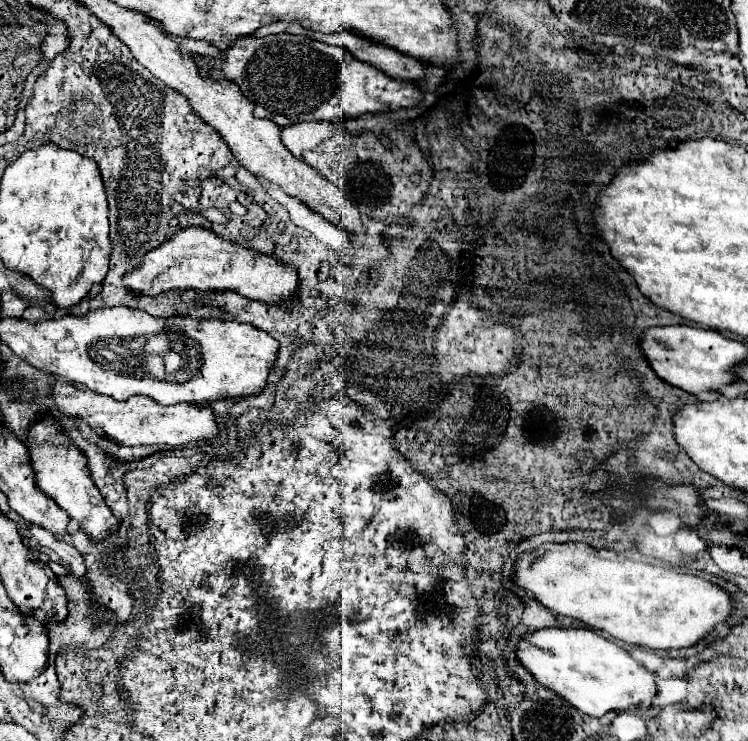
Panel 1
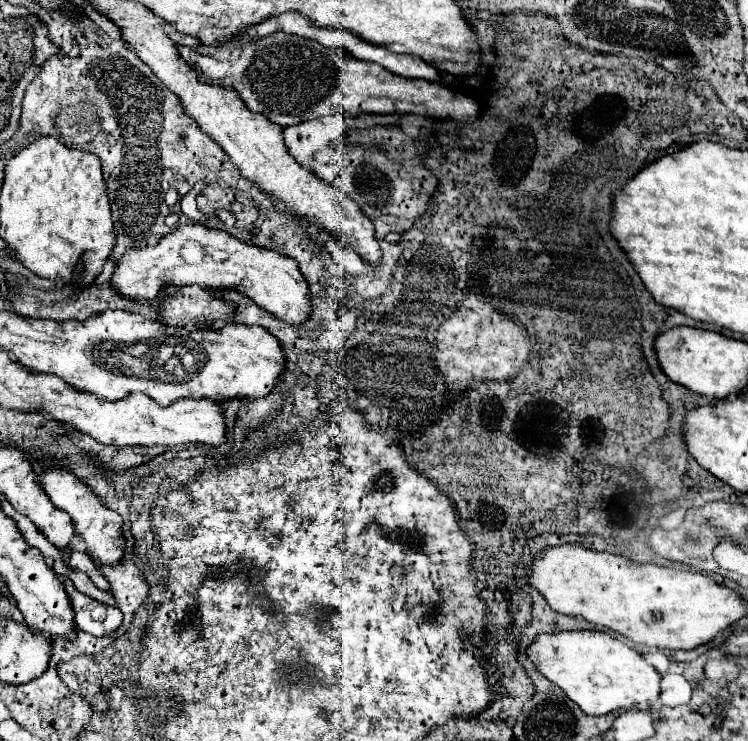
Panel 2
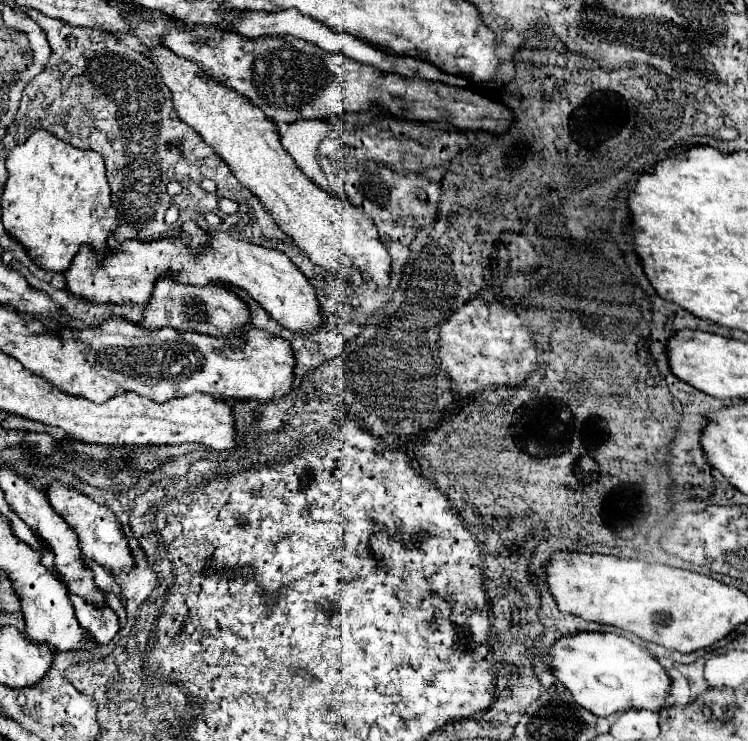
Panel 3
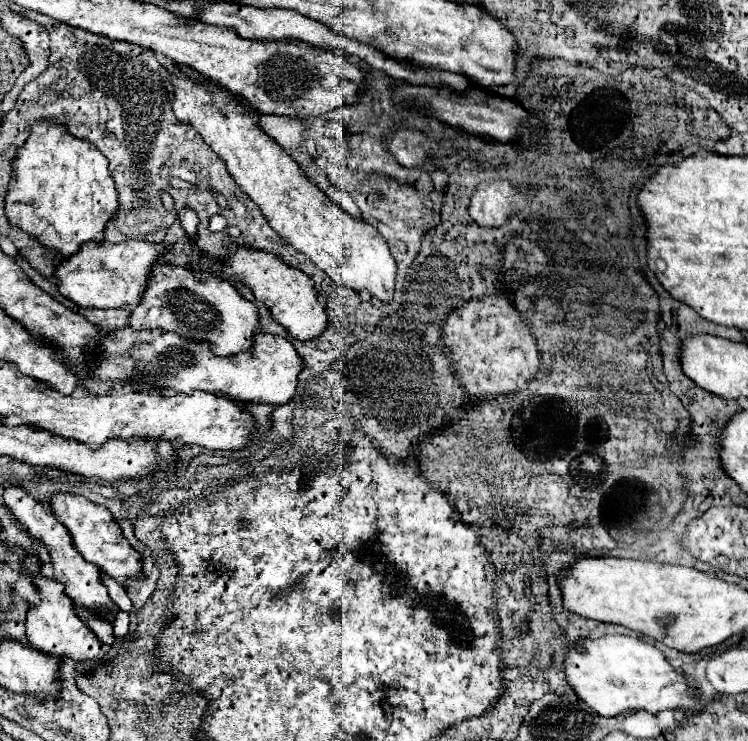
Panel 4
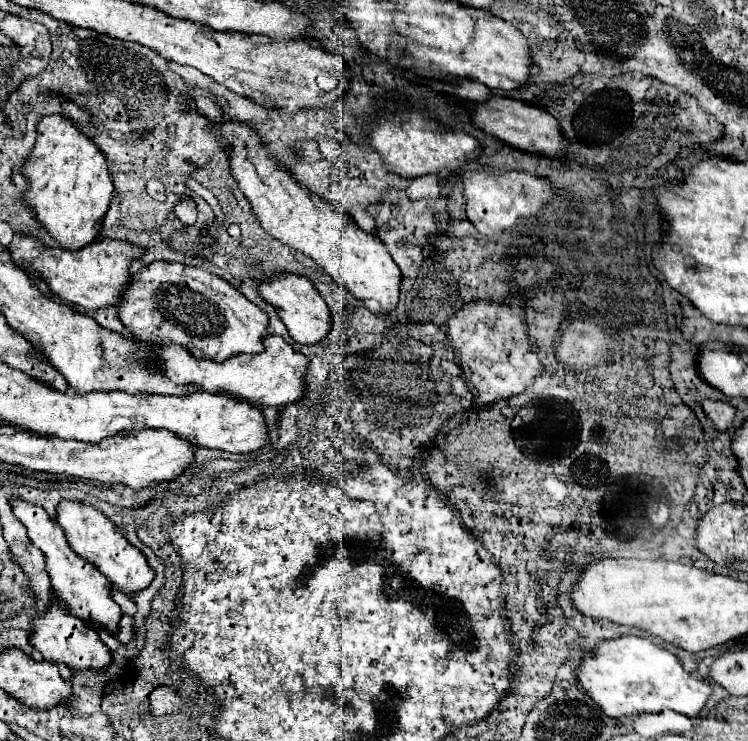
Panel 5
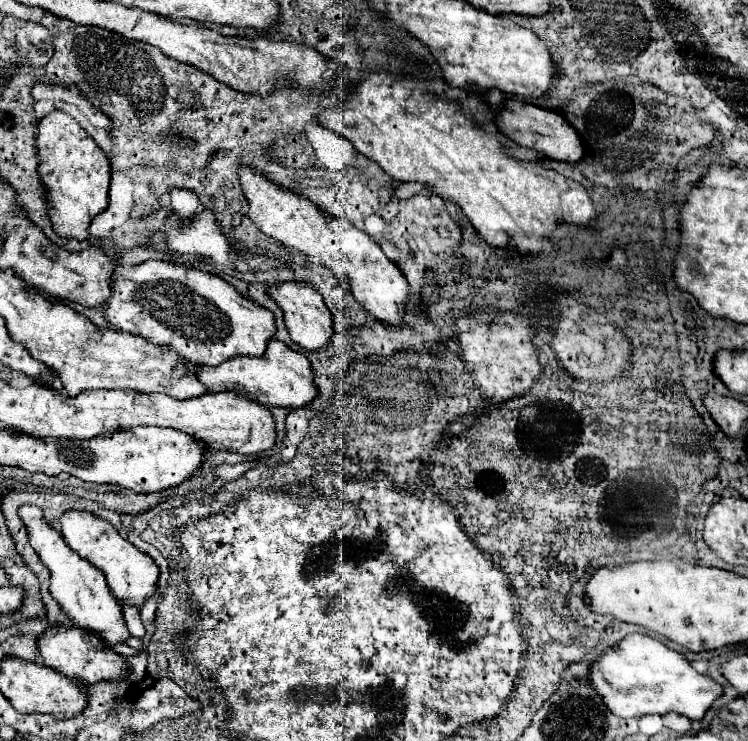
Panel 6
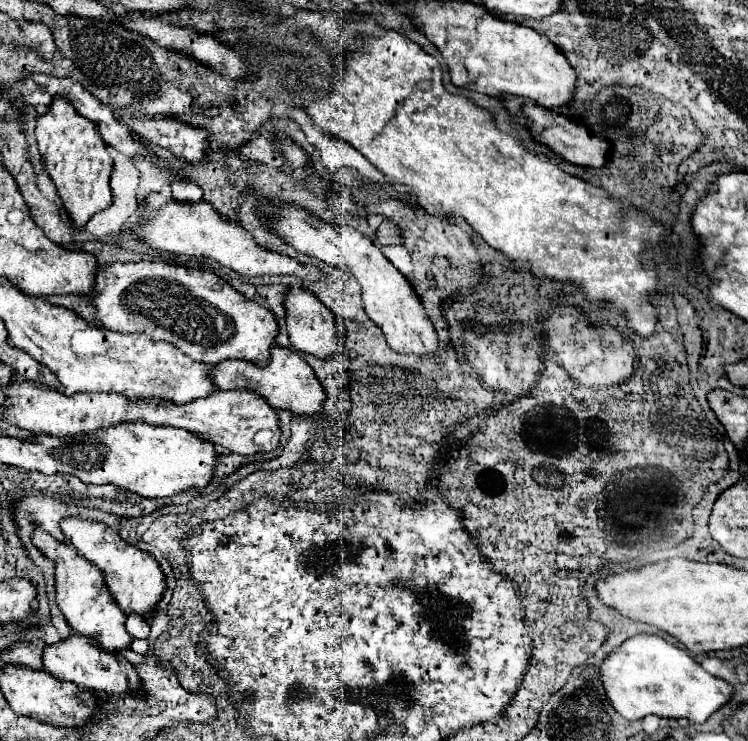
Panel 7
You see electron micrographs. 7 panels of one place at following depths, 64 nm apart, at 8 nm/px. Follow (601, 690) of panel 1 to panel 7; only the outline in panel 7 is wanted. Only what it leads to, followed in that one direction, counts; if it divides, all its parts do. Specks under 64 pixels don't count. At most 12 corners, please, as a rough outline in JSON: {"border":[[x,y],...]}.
{"border":[[636,634],[598,668],[626,720],[702,724],[728,682],[660,636]]}

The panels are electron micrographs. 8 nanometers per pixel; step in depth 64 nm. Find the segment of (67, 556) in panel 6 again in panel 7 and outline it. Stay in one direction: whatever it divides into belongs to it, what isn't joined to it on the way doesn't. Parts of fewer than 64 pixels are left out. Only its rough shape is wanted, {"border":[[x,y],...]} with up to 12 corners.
{"border":[[42,528],[56,604],[72,630],[110,652],[130,648],[104,574]]}

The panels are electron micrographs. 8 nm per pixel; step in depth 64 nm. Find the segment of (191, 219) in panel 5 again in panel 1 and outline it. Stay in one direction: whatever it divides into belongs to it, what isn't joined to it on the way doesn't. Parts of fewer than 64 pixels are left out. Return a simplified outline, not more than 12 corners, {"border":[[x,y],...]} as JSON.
{"border":[[180,228],[124,276],[136,294],[232,290],[286,306],[296,268]]}

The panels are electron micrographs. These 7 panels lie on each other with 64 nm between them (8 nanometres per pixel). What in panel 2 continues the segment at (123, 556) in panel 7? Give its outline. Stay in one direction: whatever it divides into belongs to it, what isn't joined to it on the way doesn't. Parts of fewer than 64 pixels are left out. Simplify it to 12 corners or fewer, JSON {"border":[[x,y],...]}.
{"border":[[46,466],[52,504],[70,514],[86,552],[120,562],[122,516],[72,472]]}

